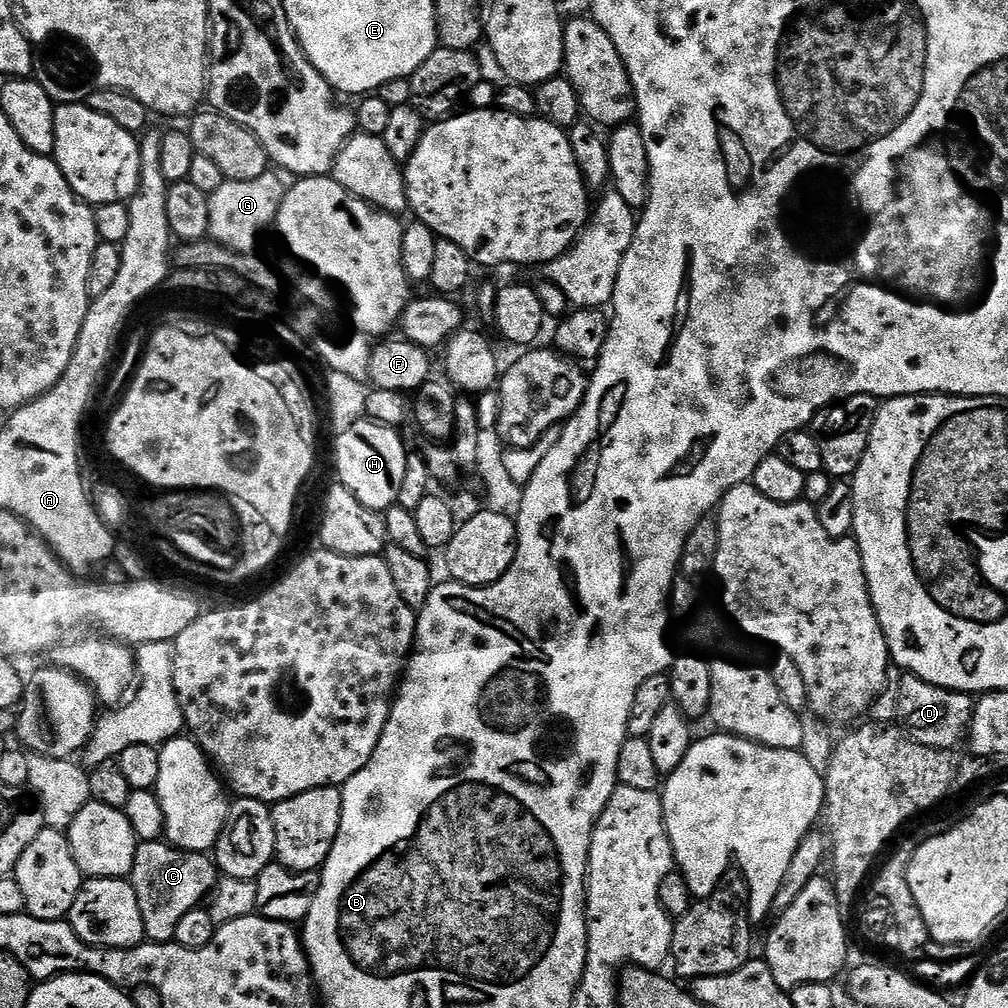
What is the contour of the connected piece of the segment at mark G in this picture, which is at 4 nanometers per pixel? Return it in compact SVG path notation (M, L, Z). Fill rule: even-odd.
M275 171L263 172L258 178L250 178L250 182L225 180L218 190L214 190L208 198L210 208L210 226L208 236L223 248L235 252L255 253L264 236L264 231L271 229L276 223L276 214L284 200L286 184L283 184Z

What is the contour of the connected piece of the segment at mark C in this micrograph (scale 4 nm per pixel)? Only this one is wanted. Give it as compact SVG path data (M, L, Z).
M163 839L146 840L136 845L130 883L142 910L145 937L153 944L175 941L178 921L201 907L218 883L218 869L211 855L187 852Z

